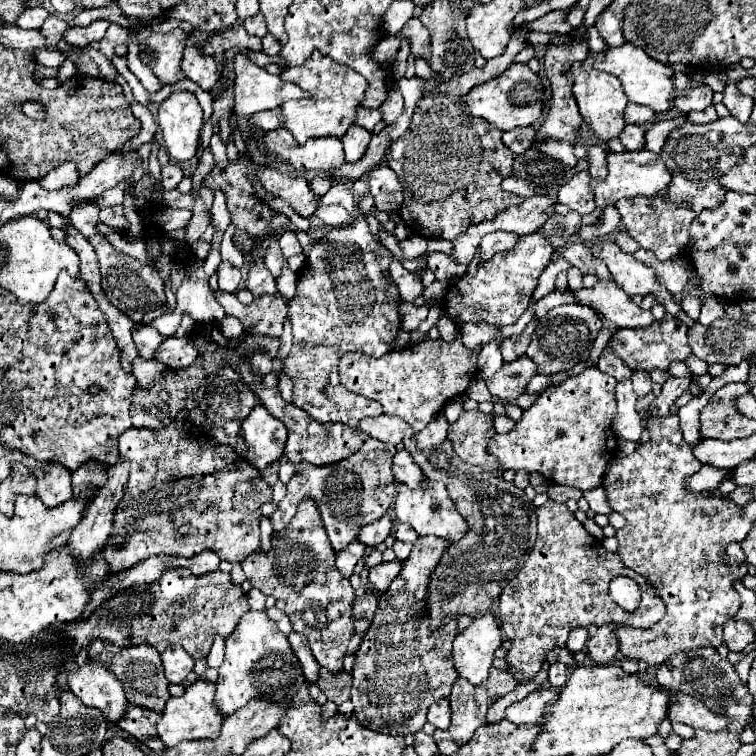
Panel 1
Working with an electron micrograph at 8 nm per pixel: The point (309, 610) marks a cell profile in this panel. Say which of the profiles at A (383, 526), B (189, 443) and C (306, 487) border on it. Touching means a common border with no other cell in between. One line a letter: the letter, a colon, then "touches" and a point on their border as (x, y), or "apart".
A: apart
B: touches (249, 555)
C: touches (320, 519)

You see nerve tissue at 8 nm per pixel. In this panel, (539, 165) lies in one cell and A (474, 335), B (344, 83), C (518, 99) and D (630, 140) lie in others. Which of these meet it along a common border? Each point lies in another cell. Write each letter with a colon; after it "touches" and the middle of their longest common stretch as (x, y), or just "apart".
A: apart
B: apart
C: apart
D: apart

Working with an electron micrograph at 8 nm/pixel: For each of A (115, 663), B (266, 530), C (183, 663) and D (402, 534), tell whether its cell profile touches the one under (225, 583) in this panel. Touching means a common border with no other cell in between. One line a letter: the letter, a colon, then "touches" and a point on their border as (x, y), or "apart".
A: touches (126, 646)
B: apart
C: touches (183, 648)
D: apart

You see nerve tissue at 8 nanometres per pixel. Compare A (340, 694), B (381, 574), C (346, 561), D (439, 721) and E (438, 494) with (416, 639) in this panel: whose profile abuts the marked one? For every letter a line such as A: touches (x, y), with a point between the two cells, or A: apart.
A: touches (351, 685)
B: touches (393, 579)
C: apart
D: touches (430, 706)
E: touches (437, 536)

